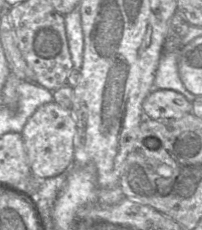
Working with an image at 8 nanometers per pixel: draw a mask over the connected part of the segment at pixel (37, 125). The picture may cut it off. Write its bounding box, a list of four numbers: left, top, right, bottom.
[22,102,76,179]

